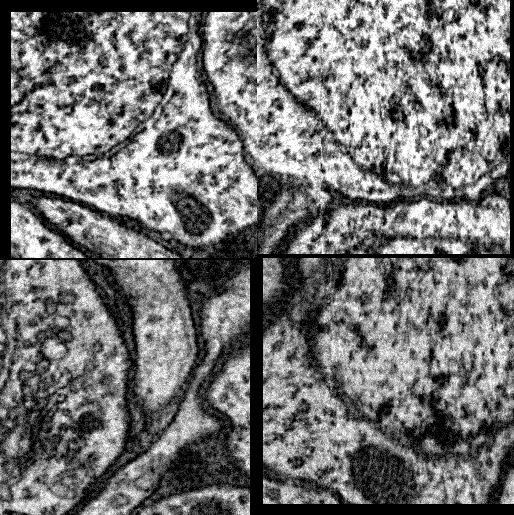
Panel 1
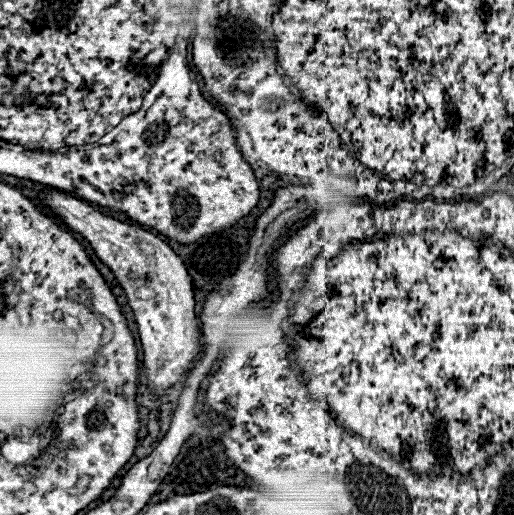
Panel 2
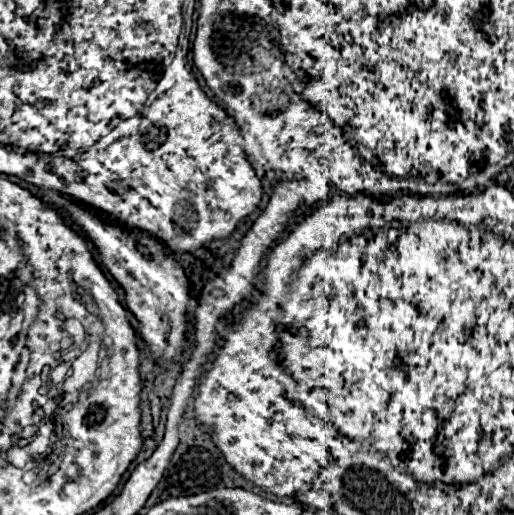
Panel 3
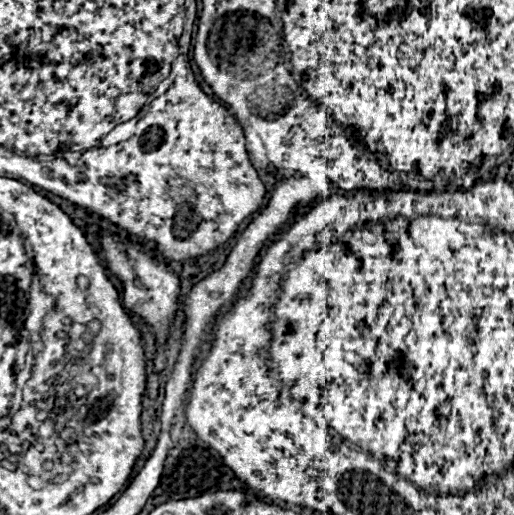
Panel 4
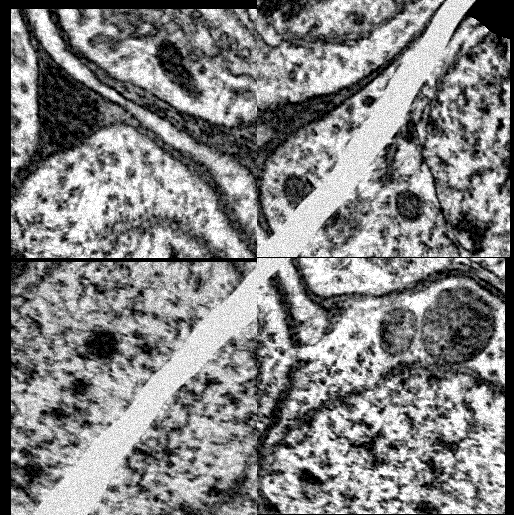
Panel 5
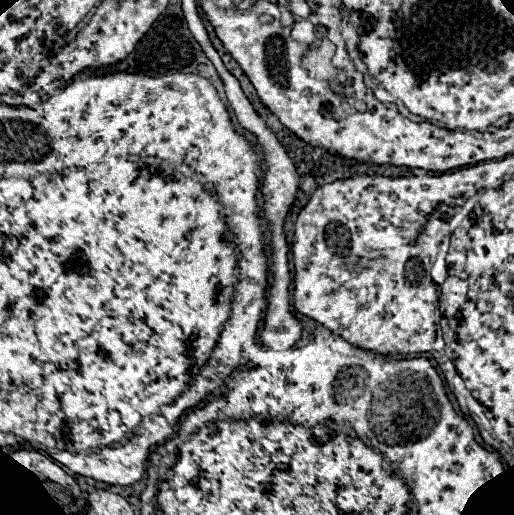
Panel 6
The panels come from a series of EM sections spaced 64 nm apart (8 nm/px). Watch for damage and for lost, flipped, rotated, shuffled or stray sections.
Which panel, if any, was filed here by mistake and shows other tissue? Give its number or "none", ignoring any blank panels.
none

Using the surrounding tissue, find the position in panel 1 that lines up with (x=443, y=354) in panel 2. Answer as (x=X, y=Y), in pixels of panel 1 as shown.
(x=448, y=343)

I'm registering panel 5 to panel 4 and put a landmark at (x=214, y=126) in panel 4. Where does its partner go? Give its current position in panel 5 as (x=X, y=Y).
(x=395, y=271)

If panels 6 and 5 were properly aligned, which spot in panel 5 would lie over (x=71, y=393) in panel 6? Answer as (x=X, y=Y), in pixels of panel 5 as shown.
(x=173, y=473)

